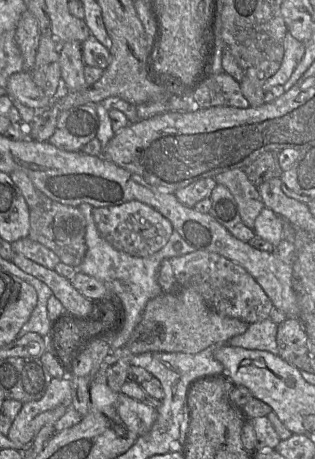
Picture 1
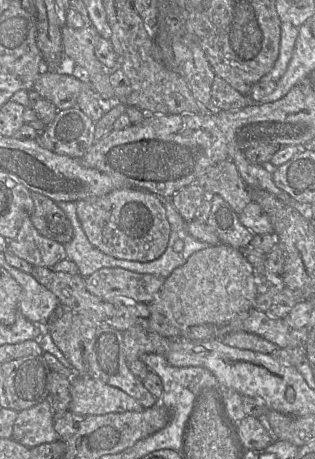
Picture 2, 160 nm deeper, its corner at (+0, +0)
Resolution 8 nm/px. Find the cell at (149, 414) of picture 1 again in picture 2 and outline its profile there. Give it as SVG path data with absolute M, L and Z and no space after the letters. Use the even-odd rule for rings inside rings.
M73 375L69 411L81 415L141 412L144 408L124 391L90 376Z

